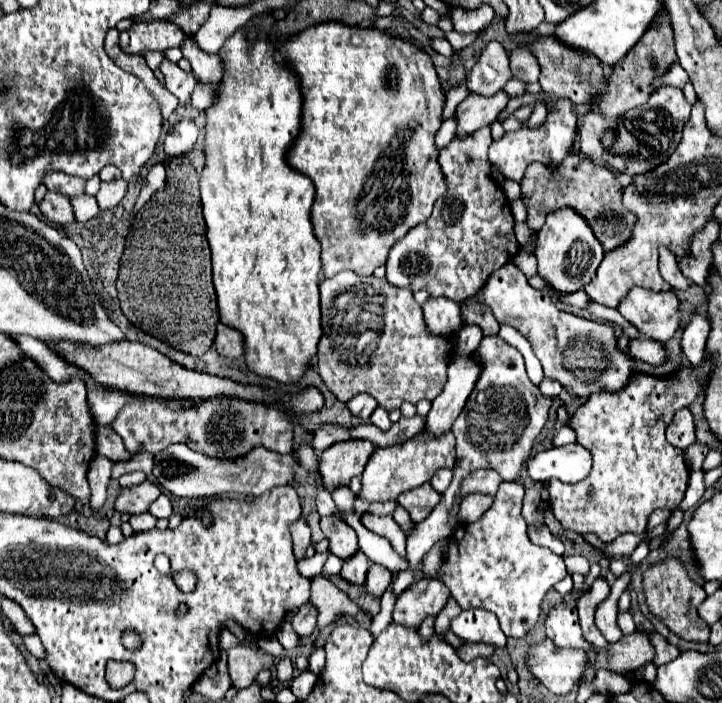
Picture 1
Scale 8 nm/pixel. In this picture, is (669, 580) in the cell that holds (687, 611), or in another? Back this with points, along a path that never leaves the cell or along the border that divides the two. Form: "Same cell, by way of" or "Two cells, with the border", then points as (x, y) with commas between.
Same cell, by way of (679, 602)

